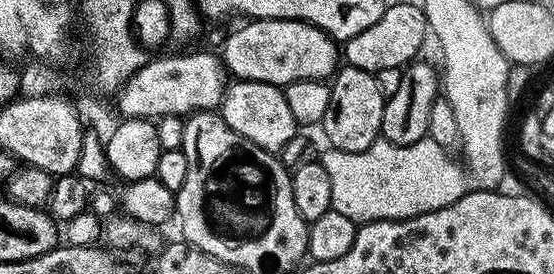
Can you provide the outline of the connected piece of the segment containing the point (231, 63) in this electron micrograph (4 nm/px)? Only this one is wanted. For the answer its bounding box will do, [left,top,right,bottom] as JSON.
[221,19,340,89]

